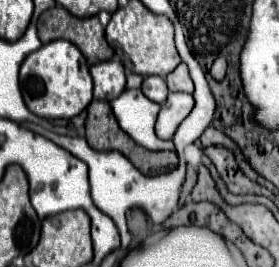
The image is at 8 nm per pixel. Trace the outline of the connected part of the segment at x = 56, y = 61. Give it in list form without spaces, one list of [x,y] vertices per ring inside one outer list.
[[[54,40],[32,52],[20,68],[26,106],[42,118],[74,118],[92,102],[90,66],[82,52],[68,40]]]

